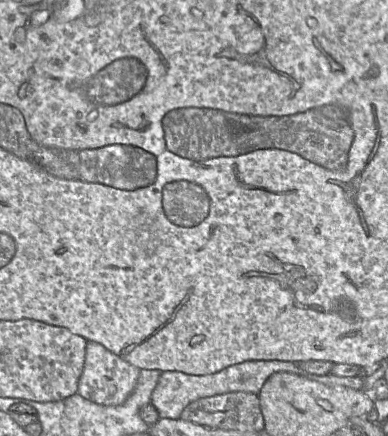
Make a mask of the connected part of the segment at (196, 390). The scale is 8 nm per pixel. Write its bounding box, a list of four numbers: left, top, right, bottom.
[150,360,364,419]

